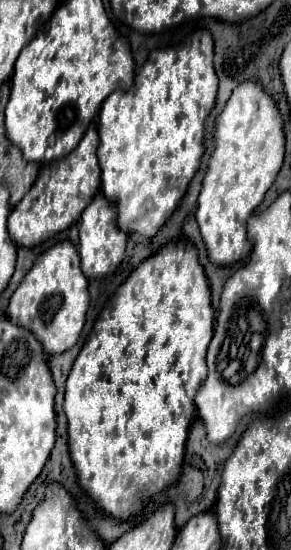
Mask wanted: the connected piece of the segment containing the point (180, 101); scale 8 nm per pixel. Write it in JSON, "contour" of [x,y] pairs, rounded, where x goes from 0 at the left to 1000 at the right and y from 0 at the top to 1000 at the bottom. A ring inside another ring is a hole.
{"contour":[[[715,53],[674,56],[605,85],[536,89],[467,136],[454,162],[392,165],[351,187],[337,216],[337,289],[351,355],[371,355],[399,369],[399,405],[419,420],[474,424],[488,431],[529,431],[570,398],[605,384],[632,358],[646,333],[687,304],[701,282],[701,224],[742,187],[749,140],[735,129],[735,75]]]}

